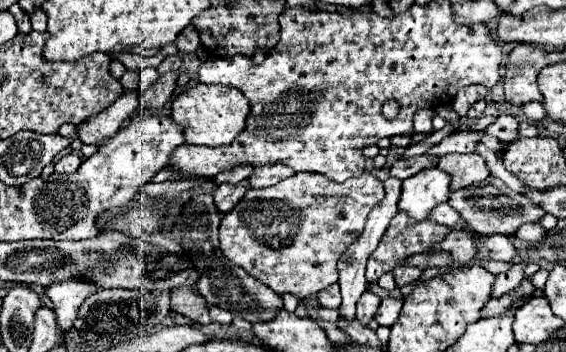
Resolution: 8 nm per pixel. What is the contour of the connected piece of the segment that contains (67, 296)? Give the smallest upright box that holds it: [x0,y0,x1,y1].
[44,279,100,331]

